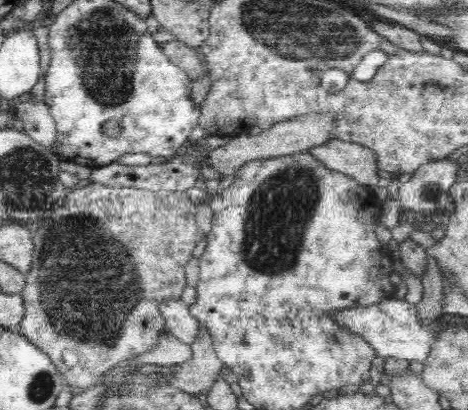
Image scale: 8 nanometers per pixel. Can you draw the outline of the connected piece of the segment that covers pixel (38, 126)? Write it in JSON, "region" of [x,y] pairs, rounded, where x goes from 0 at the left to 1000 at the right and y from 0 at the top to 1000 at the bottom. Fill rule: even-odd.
{"region":[[[60,244],[41,251],[34,266],[34,283],[51,300],[53,324],[130,385],[115,356],[122,339],[120,298],[105,261],[92,249]]]}

